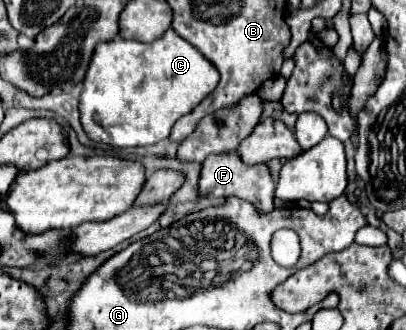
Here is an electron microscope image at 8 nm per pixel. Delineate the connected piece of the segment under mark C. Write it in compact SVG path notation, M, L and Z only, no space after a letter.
M173 29L153 43L125 39L99 43L79 97L81 125L95 143L113 147L155 145L167 139L175 121L191 113L217 83L217 67L209 65L205 55Z

